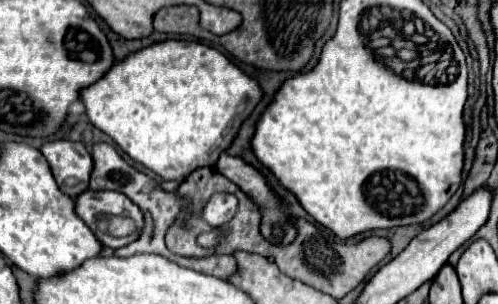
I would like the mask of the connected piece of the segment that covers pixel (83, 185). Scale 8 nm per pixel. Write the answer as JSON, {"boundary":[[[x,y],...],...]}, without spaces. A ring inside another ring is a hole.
{"boundary":[[[70,140],[48,142],[42,146],[42,154],[46,156],[46,160],[52,168],[52,174],[56,178],[60,190],[64,190],[64,194],[78,196],[84,190],[88,190],[90,172],[94,170],[94,160],[84,144],[70,142]],[[68,178],[78,178],[80,184],[70,188],[70,186],[66,186]]]}

